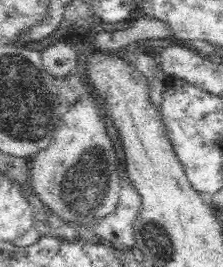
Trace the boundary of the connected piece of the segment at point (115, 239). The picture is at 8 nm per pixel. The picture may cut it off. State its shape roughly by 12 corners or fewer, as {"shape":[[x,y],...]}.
{"shape":[[124,173],[115,212],[95,221],[98,240],[128,250],[141,197]]}

